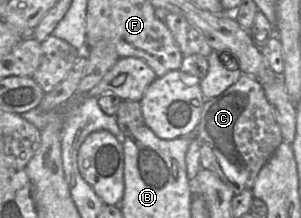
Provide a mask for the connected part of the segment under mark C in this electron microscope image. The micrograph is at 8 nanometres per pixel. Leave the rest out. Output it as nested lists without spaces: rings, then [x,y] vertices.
[[[241,74],[240,78],[220,95],[206,99],[195,131],[195,138],[199,145],[201,167],[217,174],[235,194],[252,188],[260,169],[283,141],[262,84],[247,74]]]

